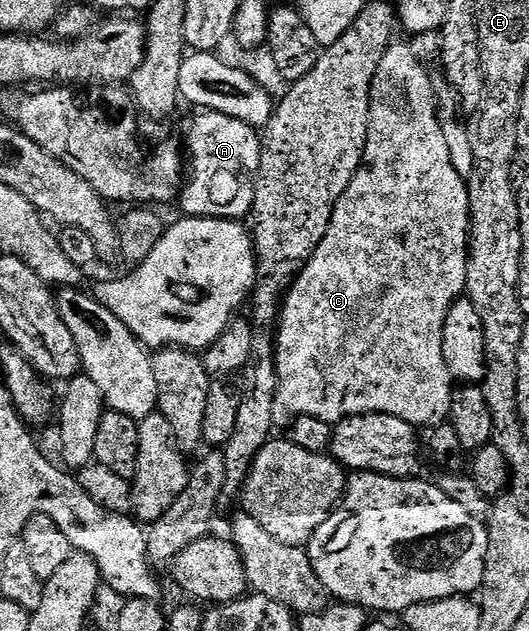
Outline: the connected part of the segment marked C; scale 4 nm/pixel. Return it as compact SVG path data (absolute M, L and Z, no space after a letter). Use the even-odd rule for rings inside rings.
M392 44L387 53L381 59L381 67L377 67L377 75L371 84L371 102L369 103L369 131L367 132L367 142L365 143L365 151L363 152L363 166L357 171L357 175L353 175L353 179L349 183L349 187L345 191L345 195L341 195L341 199L336 203L333 211L333 219L329 223L329 227L325 231L325 239L321 239L321 243L317 247L317 251L308 261L305 262L303 270L299 272L295 282L291 284L291 288L287 290L283 304L279 310L279 318L277 320L277 328L275 331L275 371L276 371L276 395L275 407L281 414L288 413L291 417L312 417L315 421L331 421L330 423L338 423L344 421L347 417L367 416L370 413L380 413L381 415L393 415L405 419L405 423L416 427L434 426L436 423L442 422L444 418L450 414L451 403L453 400L453 378L451 372L445 367L445 359L441 351L441 335L443 334L443 320L445 315L450 311L452 305L464 296L467 288L467 247L469 244L469 230L471 228L471 209L469 207L469 199L467 195L467 181L461 174L455 170L451 163L451 151L447 147L447 141L443 135L443 129L439 126L439 121L435 115L435 93L431 90L431 81L428 75L423 71L422 65L415 58L415 53L407 45Z

